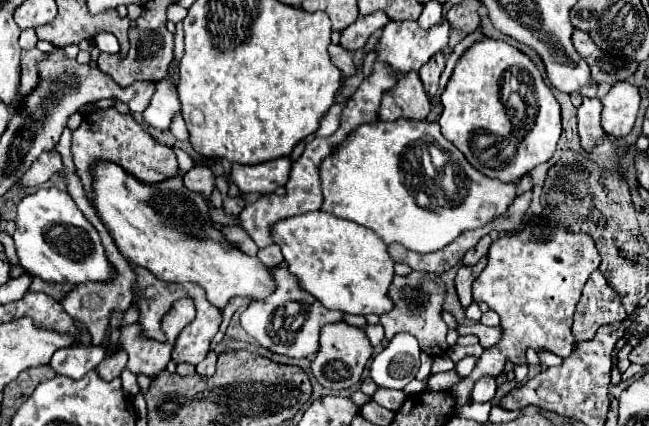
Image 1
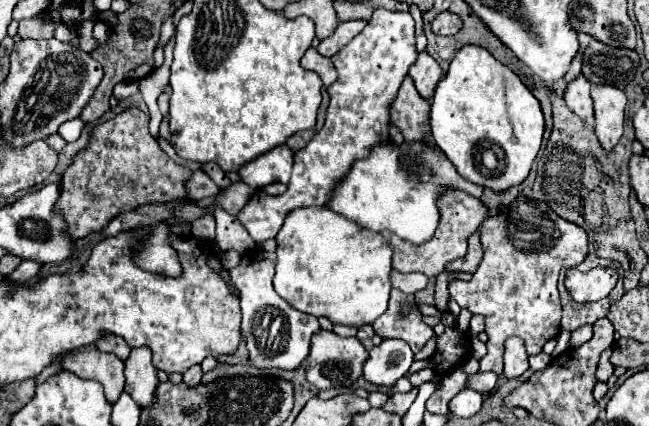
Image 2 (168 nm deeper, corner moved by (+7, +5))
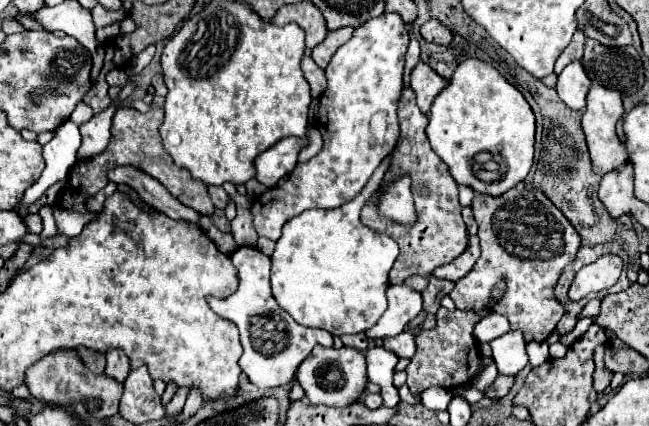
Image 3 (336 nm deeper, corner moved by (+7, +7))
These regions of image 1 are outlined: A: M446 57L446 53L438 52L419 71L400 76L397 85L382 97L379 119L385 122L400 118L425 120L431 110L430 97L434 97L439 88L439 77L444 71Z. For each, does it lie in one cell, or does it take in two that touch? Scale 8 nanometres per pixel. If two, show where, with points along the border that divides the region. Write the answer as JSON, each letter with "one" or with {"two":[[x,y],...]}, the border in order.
{"A":{"two":[[418,71],[418,77],[424,92],[429,97]]}}

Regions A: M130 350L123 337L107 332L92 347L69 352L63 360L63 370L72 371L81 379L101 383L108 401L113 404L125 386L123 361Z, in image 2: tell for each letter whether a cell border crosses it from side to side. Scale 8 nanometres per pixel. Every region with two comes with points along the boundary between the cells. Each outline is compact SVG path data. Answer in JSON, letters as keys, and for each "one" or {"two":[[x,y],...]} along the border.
{"A":{"two":[[92,346],[99,350],[112,352],[122,361]]}}

